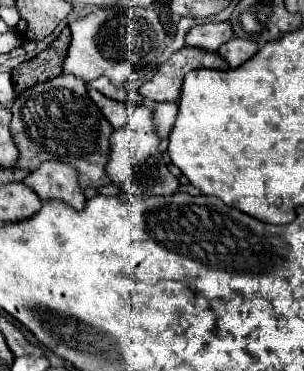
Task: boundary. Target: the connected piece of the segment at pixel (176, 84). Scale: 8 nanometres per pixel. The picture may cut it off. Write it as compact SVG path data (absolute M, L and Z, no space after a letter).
M185 46L183 50L175 52L165 64L161 64L157 74L139 88L139 94L153 102L165 102L165 100L177 102L181 84L183 84L183 76L195 68L227 70L229 66L219 54Z

